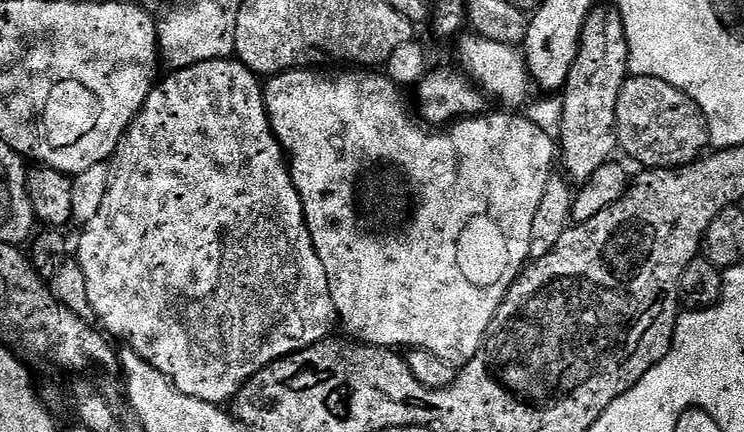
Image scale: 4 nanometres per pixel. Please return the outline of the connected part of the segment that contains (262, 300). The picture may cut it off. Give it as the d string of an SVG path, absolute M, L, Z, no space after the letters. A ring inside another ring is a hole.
M236 58L198 62L168 74L165 80L163 77L146 98L118 149L120 165L115 165L114 179L103 208L87 223L80 236L78 261L85 271L90 302L99 323L104 323L103 327L109 333L112 331L114 335L129 340L136 347L133 349L167 376L175 388L182 390L182 394L190 394L217 406L223 405L223 400L231 401L239 395L242 386L247 385L253 376L283 356L293 356L304 348L329 339L333 335L332 327L338 324L336 303L332 297L333 281L316 251L316 241L312 239L312 229L306 219L304 198L296 186L294 173L264 105L264 89L261 77Z

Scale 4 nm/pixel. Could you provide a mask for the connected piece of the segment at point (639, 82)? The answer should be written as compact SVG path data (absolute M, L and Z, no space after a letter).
M633 75L624 84L623 94L618 108L620 126L620 143L623 151L629 152L645 169L653 168L685 168L713 151L712 124L707 112L701 108L698 101L693 100L688 93L678 90L670 82L662 82L662 78L653 76Z

